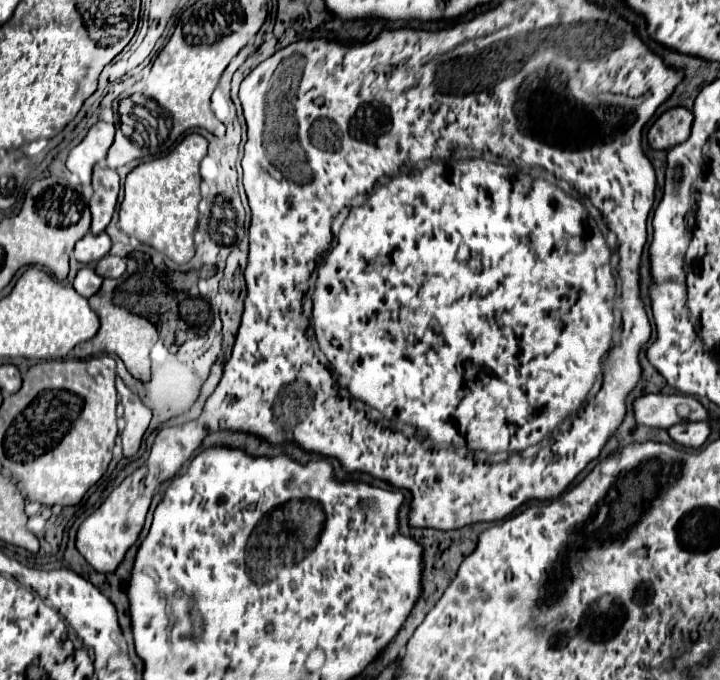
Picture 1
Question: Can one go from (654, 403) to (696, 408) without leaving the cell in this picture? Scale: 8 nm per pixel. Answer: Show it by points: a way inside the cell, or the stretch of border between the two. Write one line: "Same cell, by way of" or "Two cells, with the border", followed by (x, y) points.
Same cell, by way of (691, 402)

